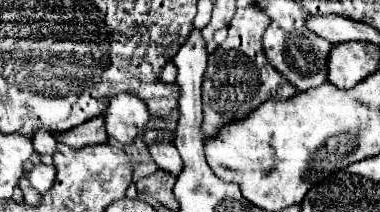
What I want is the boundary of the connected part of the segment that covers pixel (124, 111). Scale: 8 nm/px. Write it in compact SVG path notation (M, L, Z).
M118 94L110 98L102 116L106 132L122 144L132 144L138 132L142 132L150 120L146 104L132 94Z

